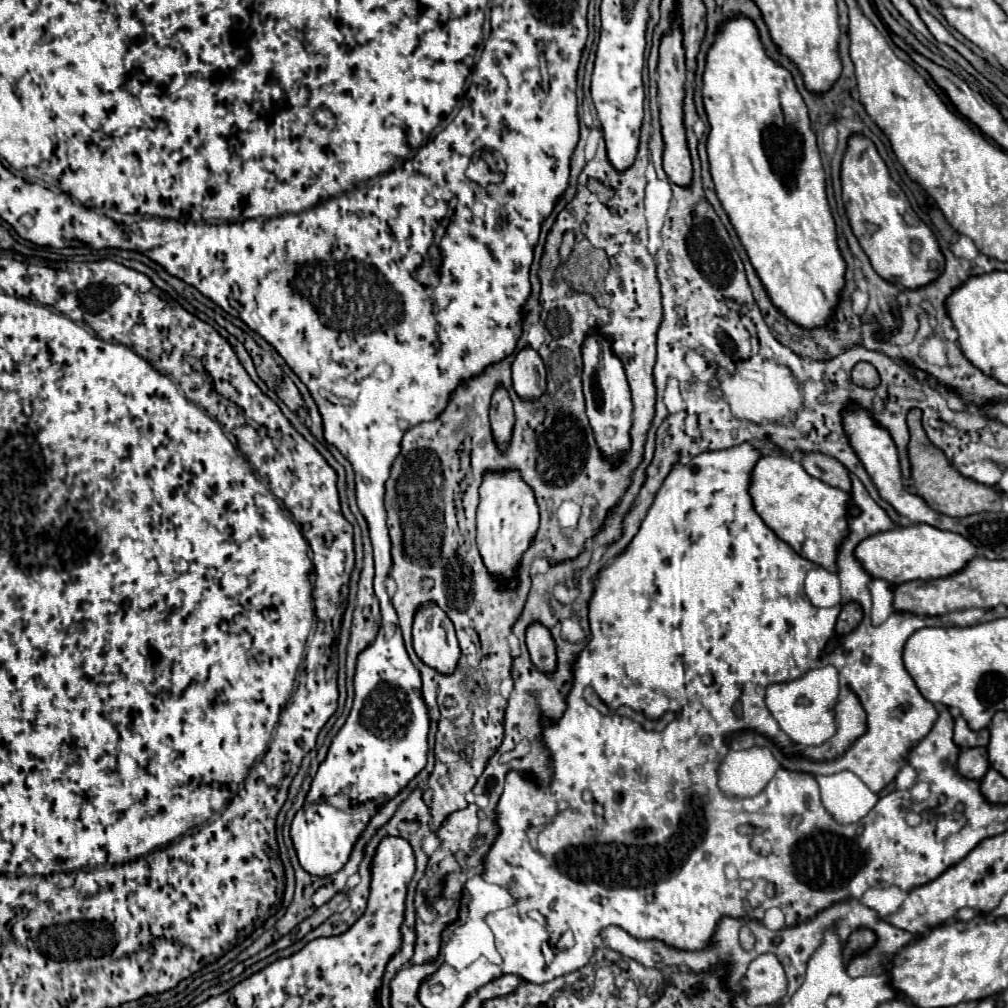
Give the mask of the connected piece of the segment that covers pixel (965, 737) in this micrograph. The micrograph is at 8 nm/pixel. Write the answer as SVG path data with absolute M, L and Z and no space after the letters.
M963 717L955 719L955 735L953 741L957 743L957 747L961 749L969 749L969 747L985 747L989 743L989 731L981 729L981 731L973 731L969 729L969 725L965 723Z

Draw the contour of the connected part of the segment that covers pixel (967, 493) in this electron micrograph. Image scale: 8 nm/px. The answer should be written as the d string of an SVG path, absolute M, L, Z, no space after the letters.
M911 409L907 417L907 425L911 431L909 441L909 461L911 461L911 475L915 479L917 495L921 495L931 509L949 515L949 517L969 517L983 511L1001 511L1001 495L987 485L981 485L969 477L963 477L943 455L941 449L937 449L925 435L921 427L921 411Z

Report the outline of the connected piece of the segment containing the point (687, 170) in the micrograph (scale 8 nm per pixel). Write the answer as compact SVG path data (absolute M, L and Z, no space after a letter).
M673 19L673 29L663 37L659 47L659 111L661 111L661 133L663 133L663 171L667 173L669 181L679 187L689 187L693 179L691 155L687 149L685 139L685 123L683 123L683 99L685 99L685 53L683 53L683 39L681 39L679 19Z

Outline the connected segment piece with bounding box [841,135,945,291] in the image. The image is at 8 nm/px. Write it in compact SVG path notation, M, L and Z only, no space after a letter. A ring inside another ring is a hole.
M853 135L849 139L849 147L841 165L841 183L843 203L851 229L859 239L863 251L871 259L877 275L889 283L899 283L911 291L915 291L917 287L925 287L925 283L933 283L933 279L941 275L941 267L945 267L945 257L941 255L939 243L933 231L923 225L913 211L909 211L905 193L889 177L883 159L879 157L875 145L869 139L861 135ZM907 211L911 213L913 223L911 217L905 217Z

